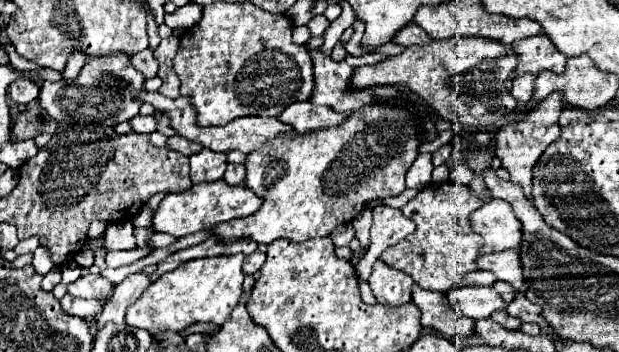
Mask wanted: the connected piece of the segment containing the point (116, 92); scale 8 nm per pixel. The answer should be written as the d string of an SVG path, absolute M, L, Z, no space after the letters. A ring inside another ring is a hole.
M107 55L107 57L93 57L85 63L77 79L73 81L45 81L41 87L39 103L41 107L55 119L63 123L73 123L73 121L95 121L101 125L117 125L121 121L129 121L139 113L139 107L143 105L137 101L137 93L143 89L143 73L137 71L129 55ZM114 75L122 82L122 85L115 85L115 81L109 81L109 77Z

